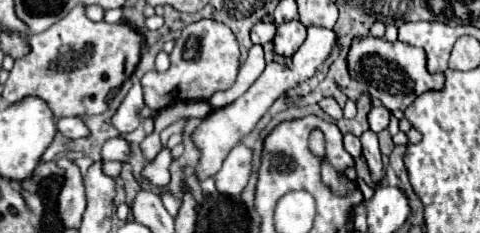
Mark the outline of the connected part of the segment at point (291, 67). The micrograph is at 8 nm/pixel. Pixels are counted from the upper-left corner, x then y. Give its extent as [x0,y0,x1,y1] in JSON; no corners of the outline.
[193,26,337,180]

